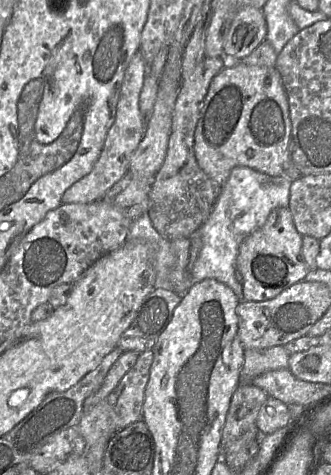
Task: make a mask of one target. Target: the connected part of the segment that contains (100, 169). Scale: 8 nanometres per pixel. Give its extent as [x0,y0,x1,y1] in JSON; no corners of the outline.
[62,50,147,204]

